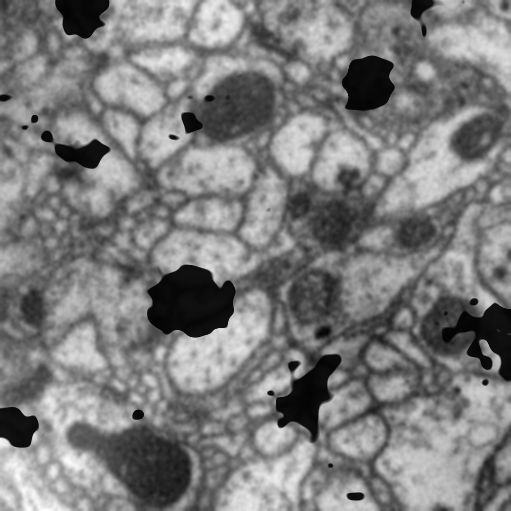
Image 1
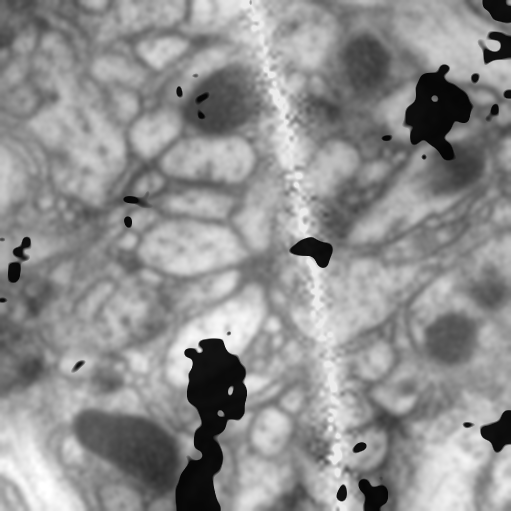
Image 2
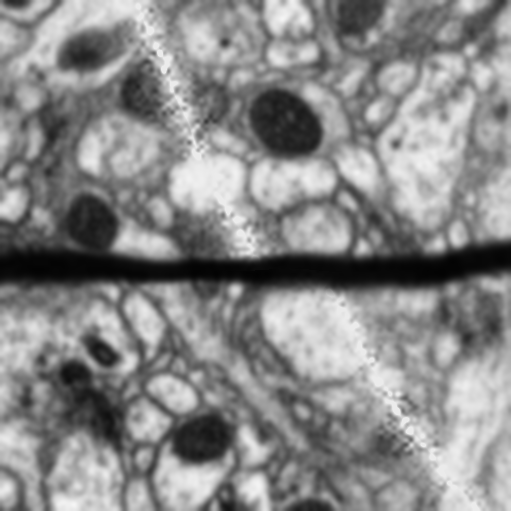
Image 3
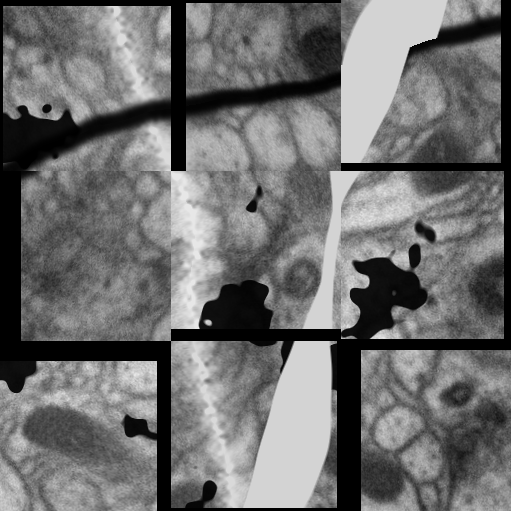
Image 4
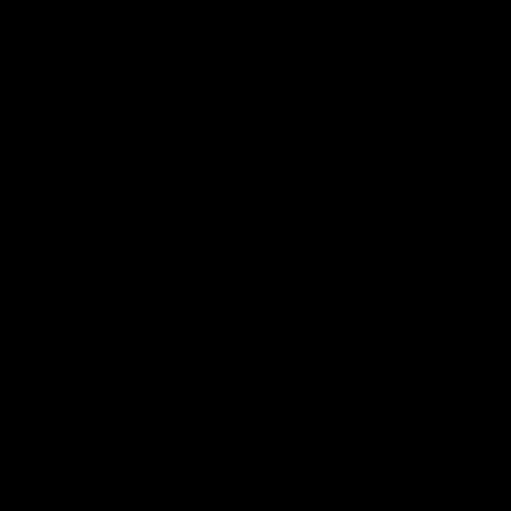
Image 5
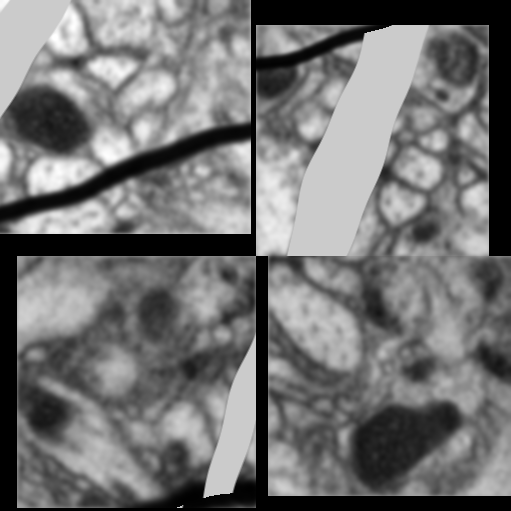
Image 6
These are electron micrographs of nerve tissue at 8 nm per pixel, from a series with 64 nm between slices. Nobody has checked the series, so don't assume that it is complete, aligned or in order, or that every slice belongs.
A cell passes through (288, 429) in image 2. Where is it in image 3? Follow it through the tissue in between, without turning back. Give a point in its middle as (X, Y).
(255, 449)

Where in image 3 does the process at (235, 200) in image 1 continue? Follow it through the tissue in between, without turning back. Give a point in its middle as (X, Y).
(322, 226)

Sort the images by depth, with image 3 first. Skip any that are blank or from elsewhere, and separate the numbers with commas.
3, 4, 2, 6, 1

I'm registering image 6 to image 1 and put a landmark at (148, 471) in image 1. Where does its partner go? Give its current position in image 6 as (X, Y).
(388, 453)

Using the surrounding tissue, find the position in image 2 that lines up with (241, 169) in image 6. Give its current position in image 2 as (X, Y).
(14, 197)

